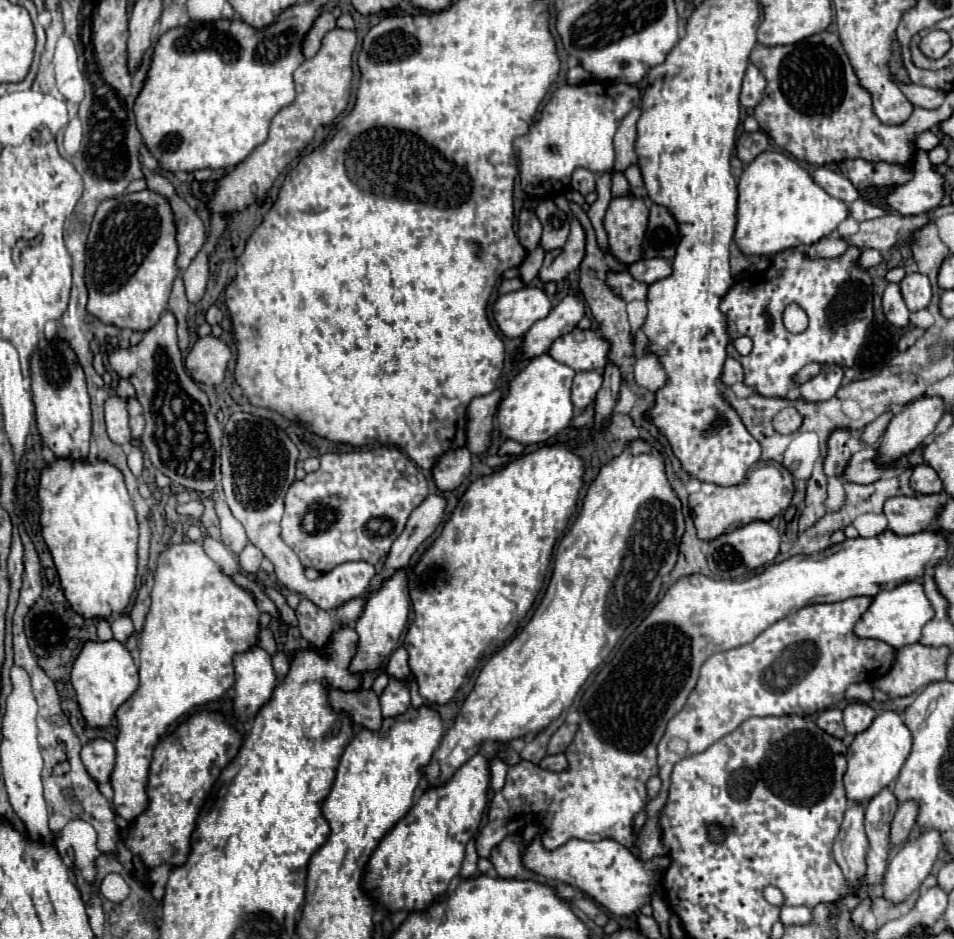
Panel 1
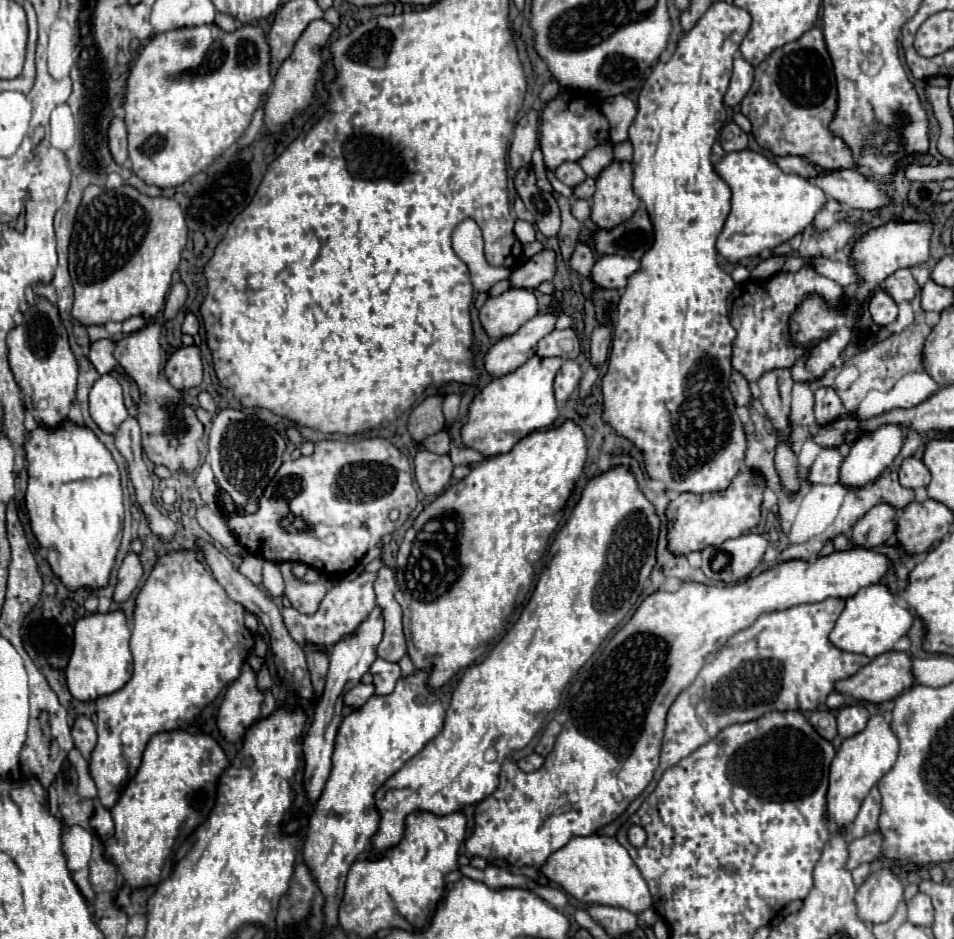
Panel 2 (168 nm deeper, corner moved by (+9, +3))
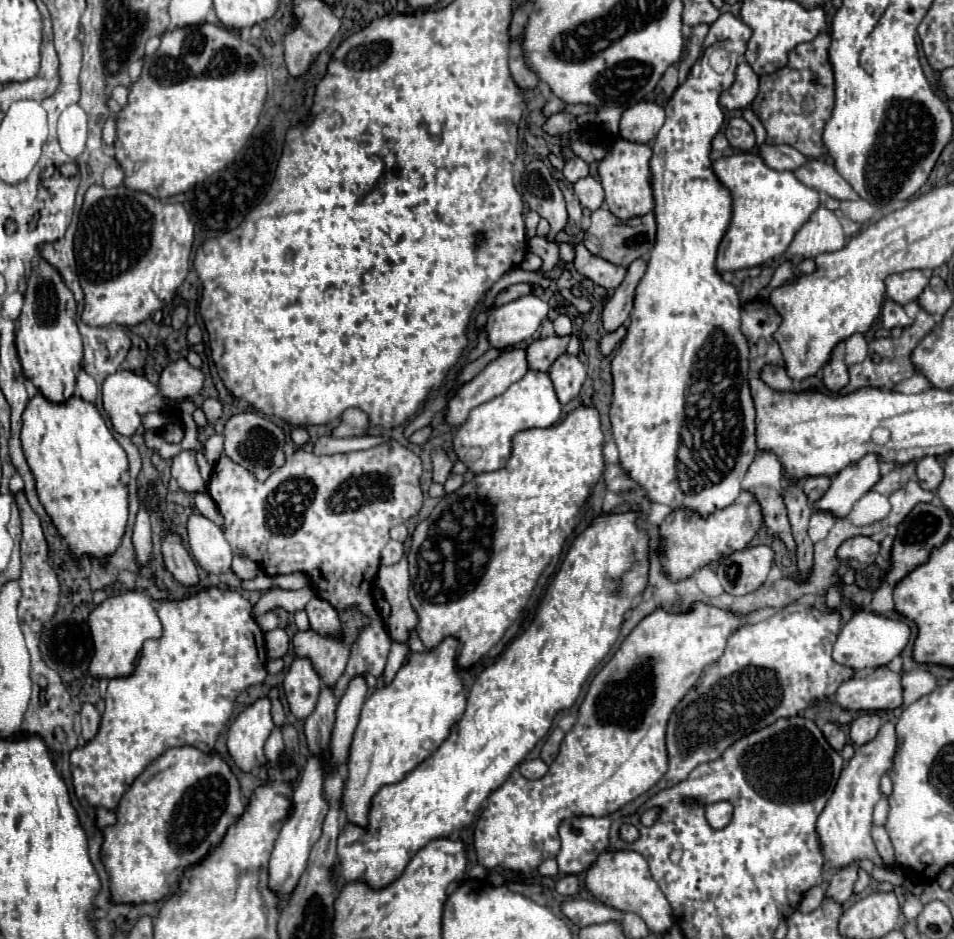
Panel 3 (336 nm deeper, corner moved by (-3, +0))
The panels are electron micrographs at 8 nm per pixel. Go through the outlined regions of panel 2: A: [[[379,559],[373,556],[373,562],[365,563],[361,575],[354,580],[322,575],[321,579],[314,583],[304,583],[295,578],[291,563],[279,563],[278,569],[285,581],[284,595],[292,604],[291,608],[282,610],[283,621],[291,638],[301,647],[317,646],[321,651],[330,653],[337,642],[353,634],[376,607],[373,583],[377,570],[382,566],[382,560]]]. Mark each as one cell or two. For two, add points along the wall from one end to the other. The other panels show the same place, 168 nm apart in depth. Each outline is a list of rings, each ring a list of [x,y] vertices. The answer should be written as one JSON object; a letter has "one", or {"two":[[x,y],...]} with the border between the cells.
{"A":{"two":[[340,579],[324,594],[320,604],[312,614],[301,613],[294,607],[291,607]]}}

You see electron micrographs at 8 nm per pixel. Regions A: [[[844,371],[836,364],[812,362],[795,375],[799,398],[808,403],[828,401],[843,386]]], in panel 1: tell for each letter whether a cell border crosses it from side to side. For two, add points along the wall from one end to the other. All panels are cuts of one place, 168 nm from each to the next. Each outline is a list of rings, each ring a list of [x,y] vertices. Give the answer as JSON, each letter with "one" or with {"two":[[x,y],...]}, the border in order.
{"A":{"two":[[825,364],[818,374],[799,384]]}}

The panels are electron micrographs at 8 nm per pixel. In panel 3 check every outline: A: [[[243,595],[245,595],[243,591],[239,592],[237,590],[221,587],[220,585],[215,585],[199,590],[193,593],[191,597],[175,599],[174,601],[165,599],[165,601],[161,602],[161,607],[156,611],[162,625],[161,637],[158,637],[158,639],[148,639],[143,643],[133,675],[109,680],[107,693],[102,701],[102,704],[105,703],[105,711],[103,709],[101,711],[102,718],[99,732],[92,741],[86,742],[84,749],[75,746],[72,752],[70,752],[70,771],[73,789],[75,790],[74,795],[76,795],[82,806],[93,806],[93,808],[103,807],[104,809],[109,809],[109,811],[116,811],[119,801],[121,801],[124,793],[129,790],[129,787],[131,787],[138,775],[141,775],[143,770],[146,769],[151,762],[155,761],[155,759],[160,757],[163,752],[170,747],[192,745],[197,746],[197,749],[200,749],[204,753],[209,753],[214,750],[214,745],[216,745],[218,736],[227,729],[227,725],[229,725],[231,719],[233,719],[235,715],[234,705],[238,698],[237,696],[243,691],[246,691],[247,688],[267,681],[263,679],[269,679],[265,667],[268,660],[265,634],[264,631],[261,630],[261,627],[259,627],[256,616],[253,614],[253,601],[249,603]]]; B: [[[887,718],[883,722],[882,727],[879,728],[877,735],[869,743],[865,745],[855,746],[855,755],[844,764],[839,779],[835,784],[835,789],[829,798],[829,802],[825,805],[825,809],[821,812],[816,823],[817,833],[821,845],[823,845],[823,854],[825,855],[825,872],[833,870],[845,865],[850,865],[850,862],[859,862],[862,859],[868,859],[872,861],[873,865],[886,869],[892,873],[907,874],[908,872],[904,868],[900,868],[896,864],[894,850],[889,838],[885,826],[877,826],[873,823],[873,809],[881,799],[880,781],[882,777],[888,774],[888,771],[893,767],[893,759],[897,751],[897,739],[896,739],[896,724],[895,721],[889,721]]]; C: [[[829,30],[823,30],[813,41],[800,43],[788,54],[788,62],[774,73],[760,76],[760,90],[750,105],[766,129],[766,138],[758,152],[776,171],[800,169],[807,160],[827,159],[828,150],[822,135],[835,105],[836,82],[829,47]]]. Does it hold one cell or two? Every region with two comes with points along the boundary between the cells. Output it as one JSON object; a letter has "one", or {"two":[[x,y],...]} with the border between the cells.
{"A":"one","B":{"two":[[874,824],[870,828],[870,836],[878,854],[888,866],[895,864]]},"C":{"two":[[764,144],[790,144],[808,159]]}}

